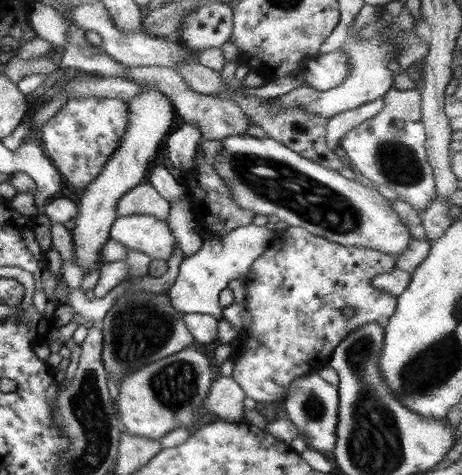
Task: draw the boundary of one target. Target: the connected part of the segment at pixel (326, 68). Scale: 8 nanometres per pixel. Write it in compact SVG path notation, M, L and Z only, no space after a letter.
M336 50L329 54L319 54L308 61L302 74L308 86L323 92L340 85L348 72L347 52Z

